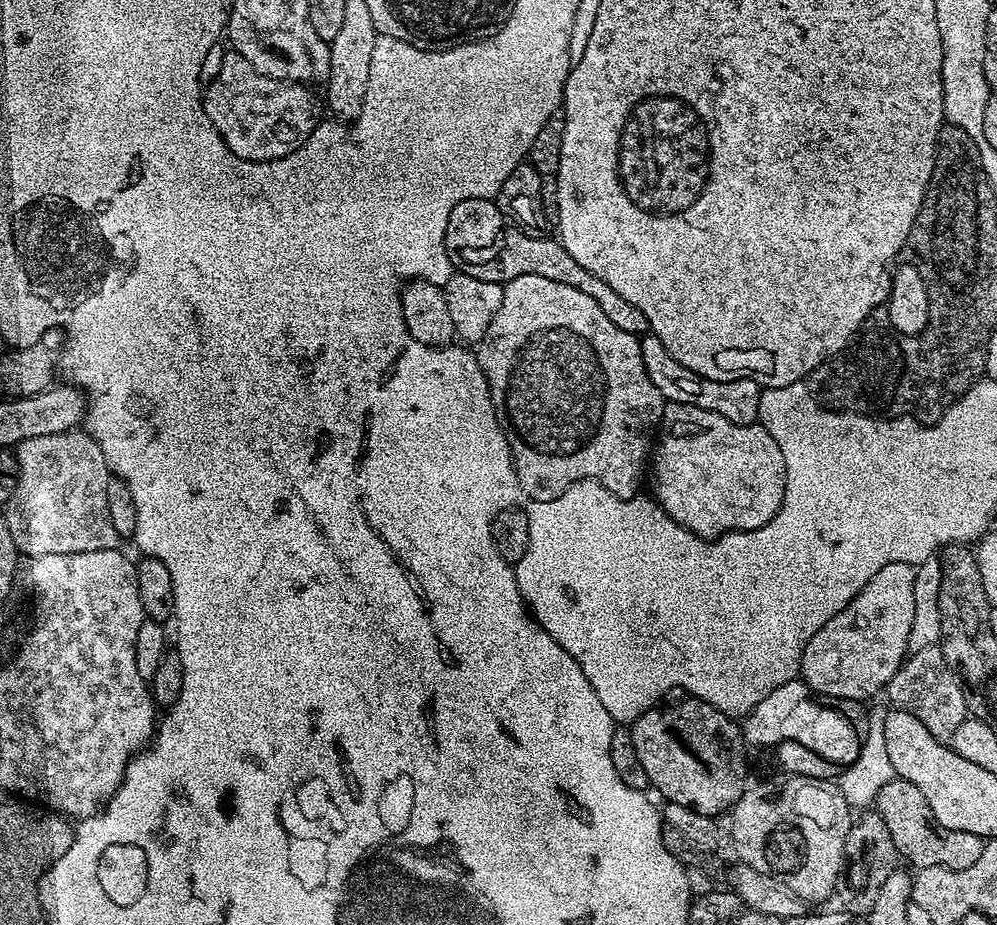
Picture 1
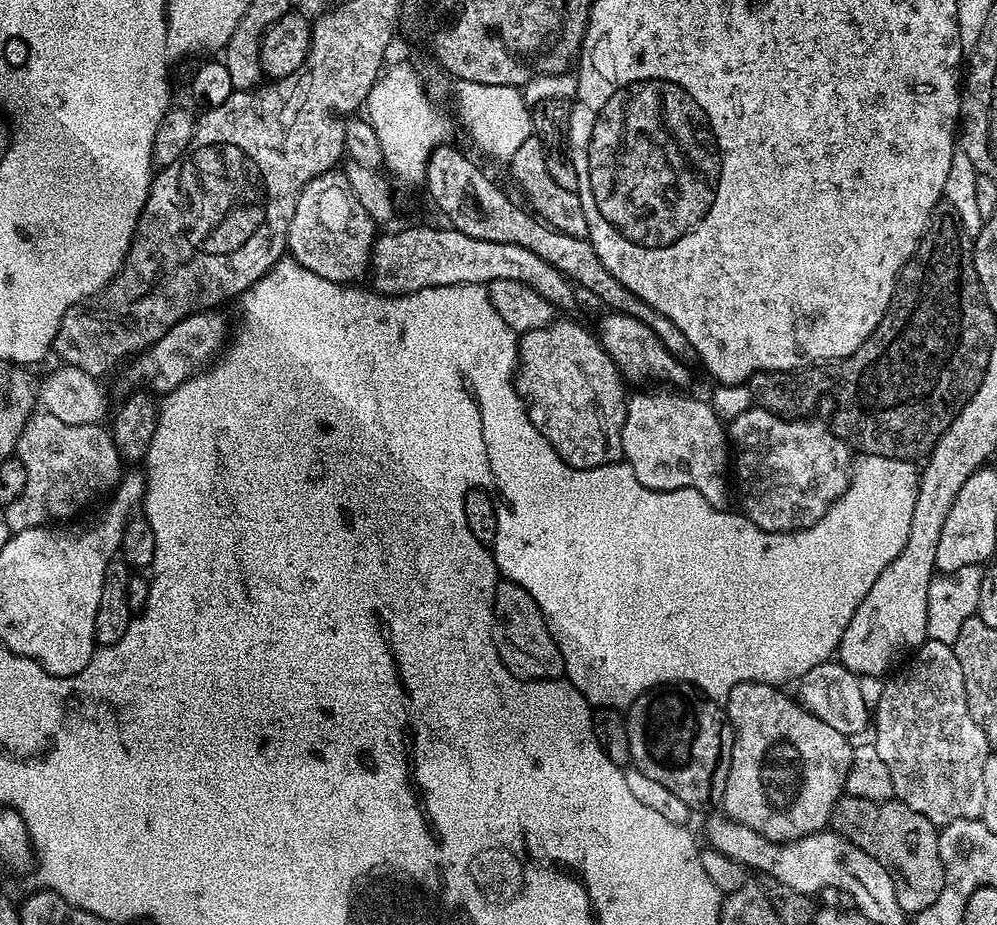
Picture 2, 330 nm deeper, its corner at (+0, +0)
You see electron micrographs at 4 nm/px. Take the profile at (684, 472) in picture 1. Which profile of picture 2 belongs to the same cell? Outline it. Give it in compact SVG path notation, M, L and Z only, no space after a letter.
M668 390L672 392L640 392L637 396L634 394L628 396L628 409L626 410L626 422L622 426L622 450L623 459L634 470L636 480L642 482L642 486L653 488L655 492L678 492L682 488L693 488L702 493L706 502L710 502L716 508L724 508L728 500L728 486L730 490L730 443L726 435L726 424L721 417L716 415L712 409L711 403L707 399L695 400L692 396L679 396L679 391Z

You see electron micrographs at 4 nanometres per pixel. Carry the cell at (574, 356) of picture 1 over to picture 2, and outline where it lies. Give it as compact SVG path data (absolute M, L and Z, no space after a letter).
M559 320L519 337L518 363L514 377L516 391L524 402L530 422L567 464L575 468L597 468L617 463L624 454L622 426L626 422L628 409L622 373L593 333L591 336L582 325L575 324L572 320Z

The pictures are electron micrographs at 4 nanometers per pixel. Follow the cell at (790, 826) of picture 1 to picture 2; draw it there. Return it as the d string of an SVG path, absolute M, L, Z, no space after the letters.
M742 682L730 690L726 701L728 722L732 725L730 774L722 801L723 815L750 826L758 834L779 844L788 844L803 836L823 832L829 827L832 811L845 795L846 774L850 774L853 741L826 726L800 705L799 699L787 696L783 687L762 682Z

